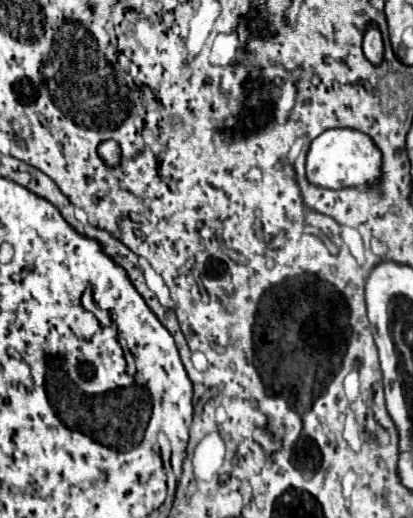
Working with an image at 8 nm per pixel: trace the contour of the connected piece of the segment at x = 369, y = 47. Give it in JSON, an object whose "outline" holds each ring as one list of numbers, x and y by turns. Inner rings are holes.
{"outline":[[370,26,366,36,364,36,364,56,374,64,378,66,382,62,382,36,380,36,380,30,376,26]]}

